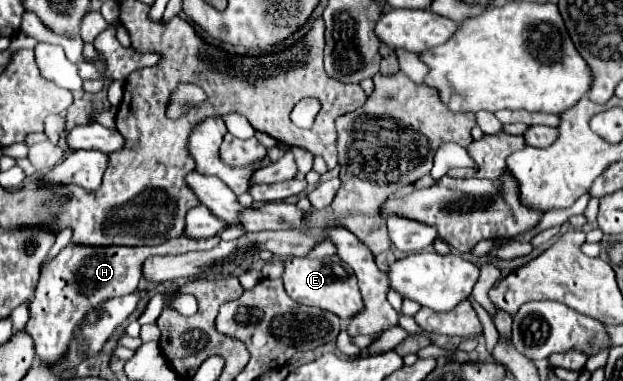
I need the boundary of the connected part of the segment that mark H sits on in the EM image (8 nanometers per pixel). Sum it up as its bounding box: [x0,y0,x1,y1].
[26,237,220,363]

